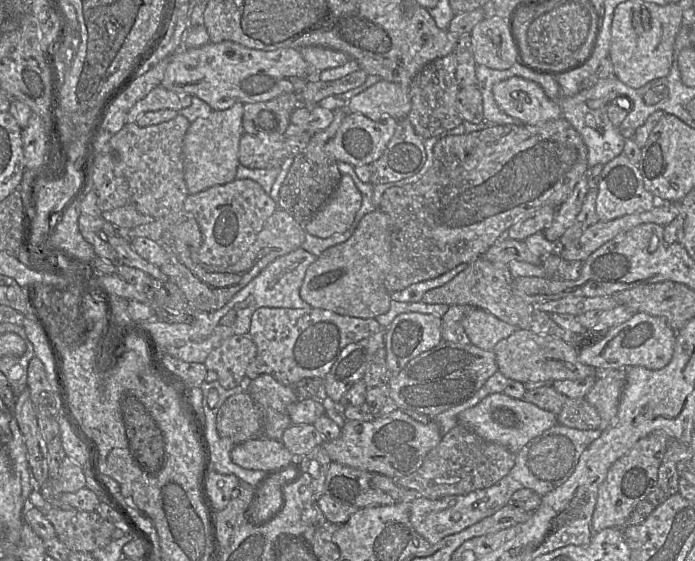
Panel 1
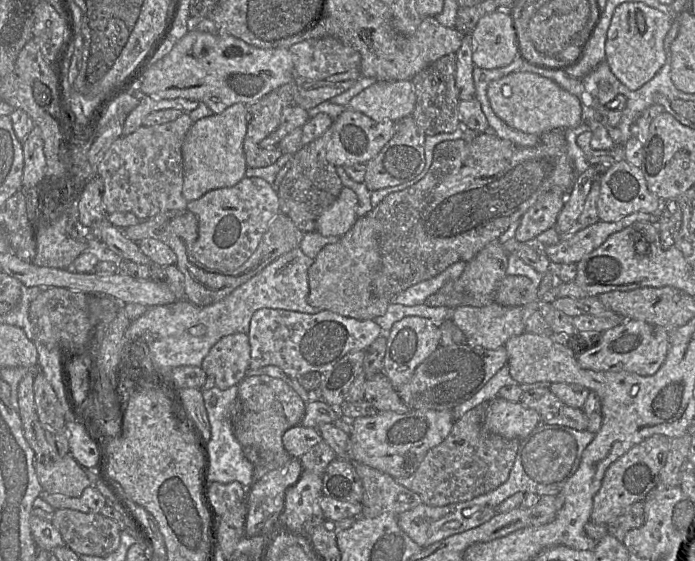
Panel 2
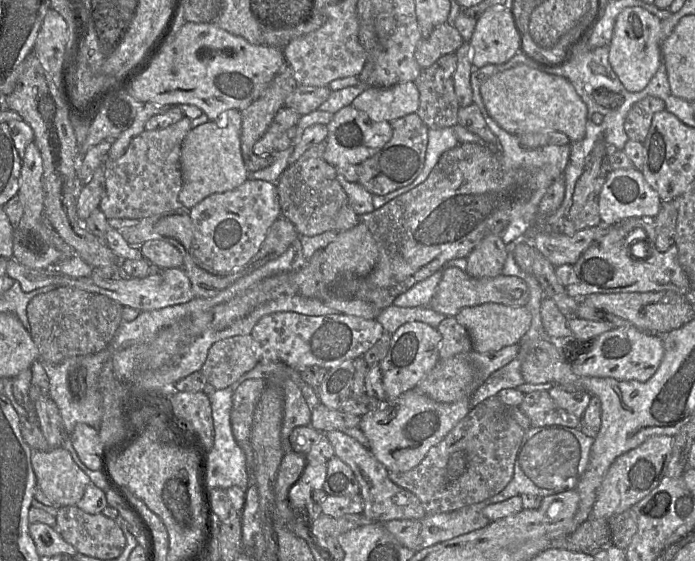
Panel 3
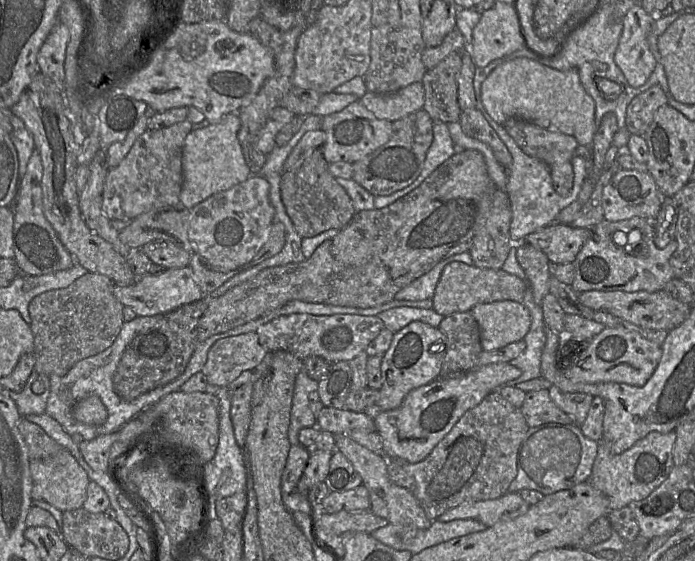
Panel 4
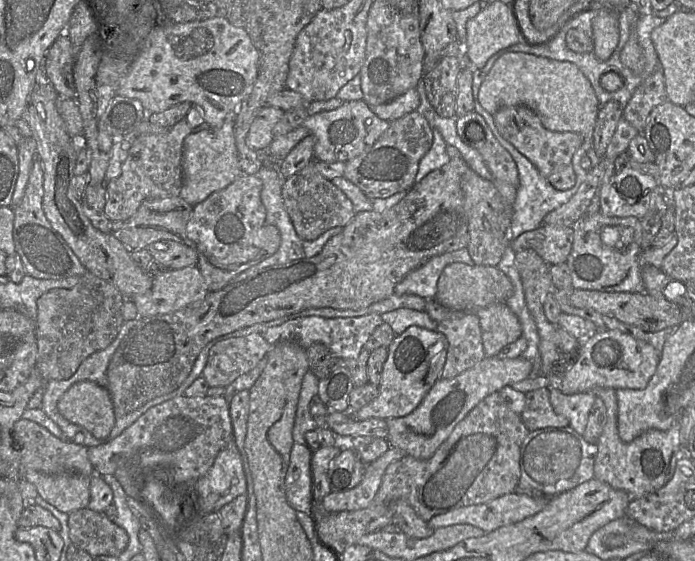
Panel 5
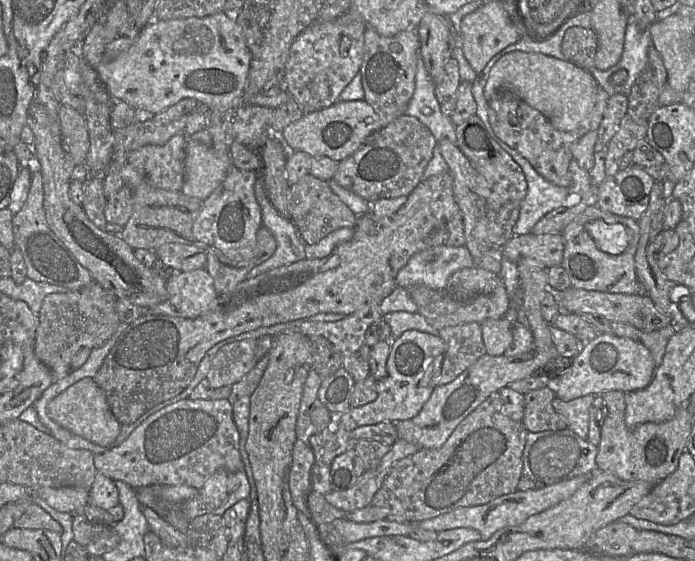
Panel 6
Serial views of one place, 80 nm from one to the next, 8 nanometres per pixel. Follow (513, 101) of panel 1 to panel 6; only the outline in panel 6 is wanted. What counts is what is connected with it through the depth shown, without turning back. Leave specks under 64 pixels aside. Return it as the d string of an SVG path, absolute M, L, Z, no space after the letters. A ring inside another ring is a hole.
M514 51L503 55L492 67L484 87L489 102L502 91L510 92L541 112L560 131L573 131L589 117L596 102L597 82L591 73L572 62L541 53Z

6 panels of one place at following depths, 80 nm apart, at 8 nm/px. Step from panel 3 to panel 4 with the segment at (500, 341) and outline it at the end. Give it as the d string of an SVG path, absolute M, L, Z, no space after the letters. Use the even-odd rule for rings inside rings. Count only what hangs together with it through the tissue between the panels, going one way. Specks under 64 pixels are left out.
M515 301L478 304L470 312L479 325L481 347L485 351L524 340L532 321L528 308Z

